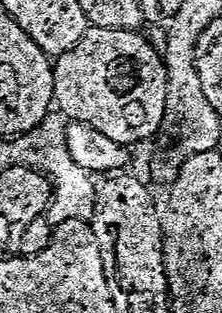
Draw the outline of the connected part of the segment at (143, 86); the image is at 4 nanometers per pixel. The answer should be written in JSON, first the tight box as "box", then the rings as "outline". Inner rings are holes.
{"box":[55,31,170,148],"outline":[[[110,31],[100,32],[95,36],[97,37],[96,42],[85,41],[55,67],[58,106],[69,114],[69,119],[110,136],[118,144],[129,148],[135,147],[135,142],[144,142],[147,138],[154,137],[159,132],[164,117],[167,114],[169,117],[170,83],[165,59],[161,51],[159,54],[140,32]],[[126,62],[128,62],[128,82],[124,78],[118,82],[116,76]]]}

